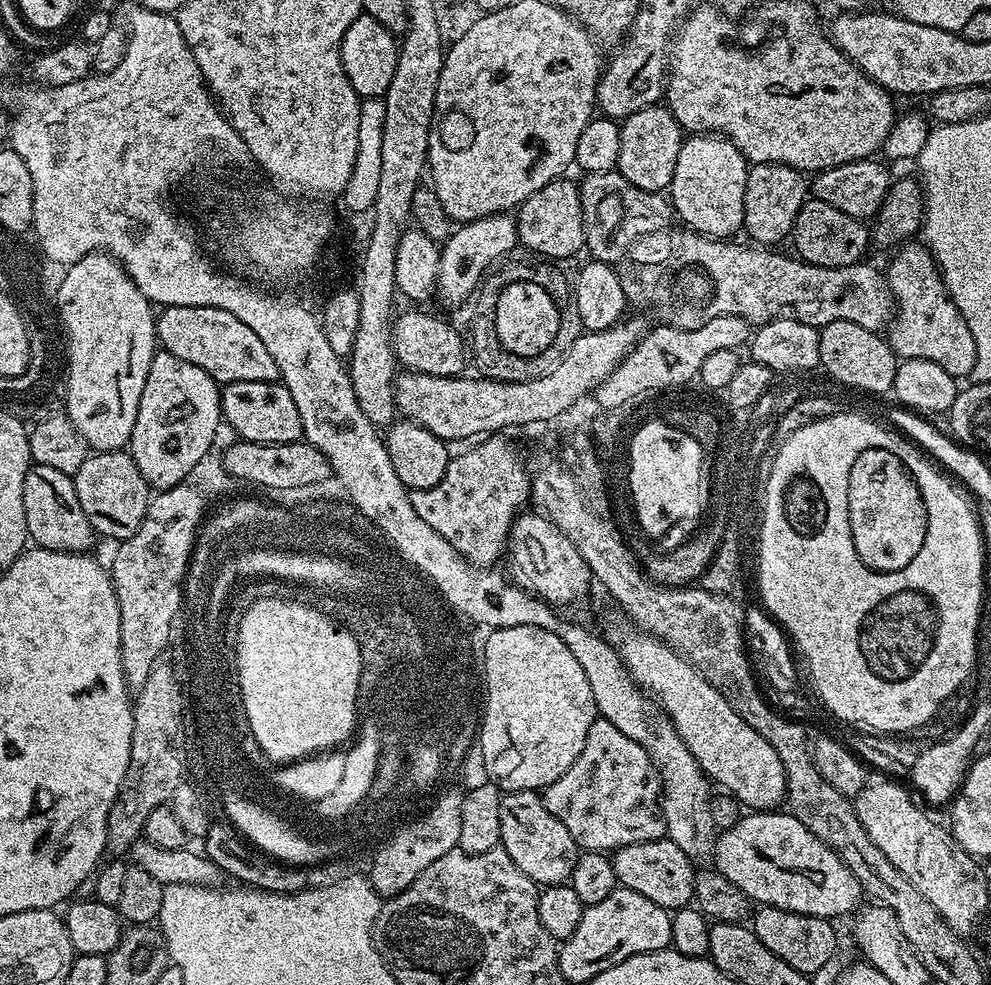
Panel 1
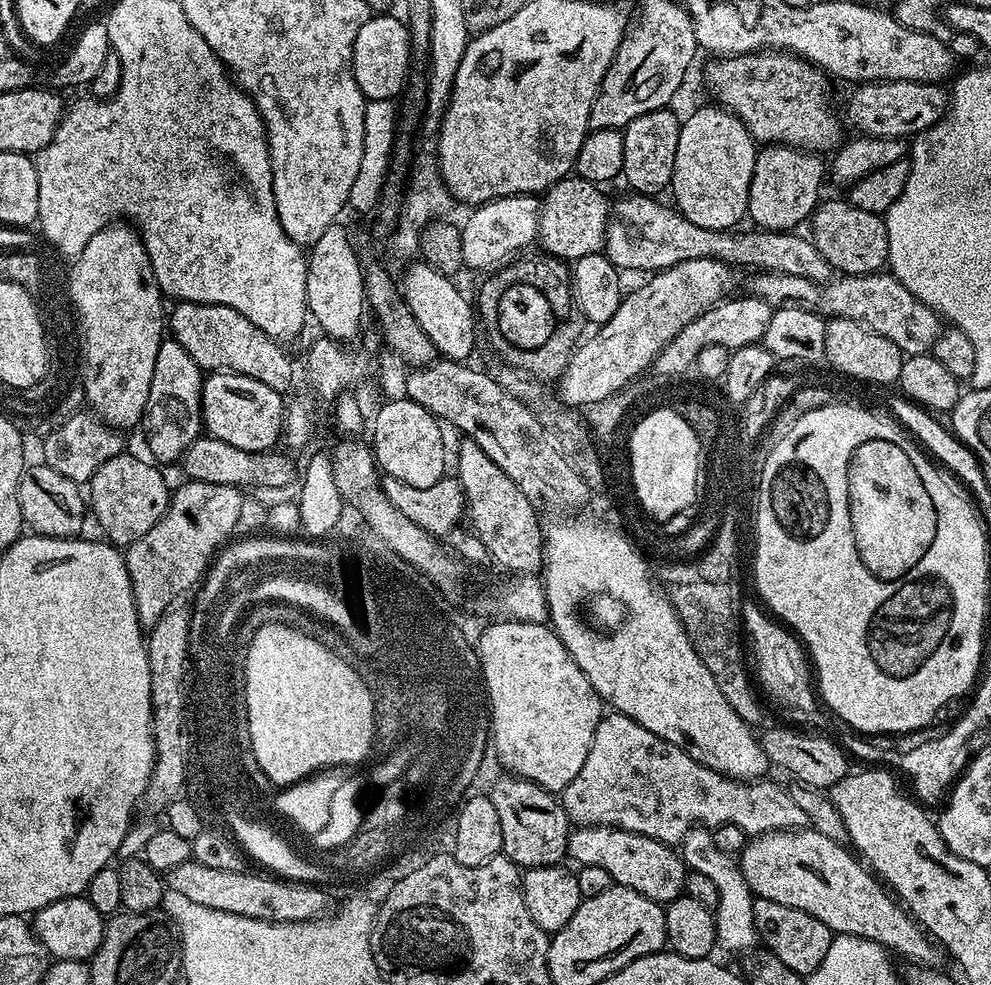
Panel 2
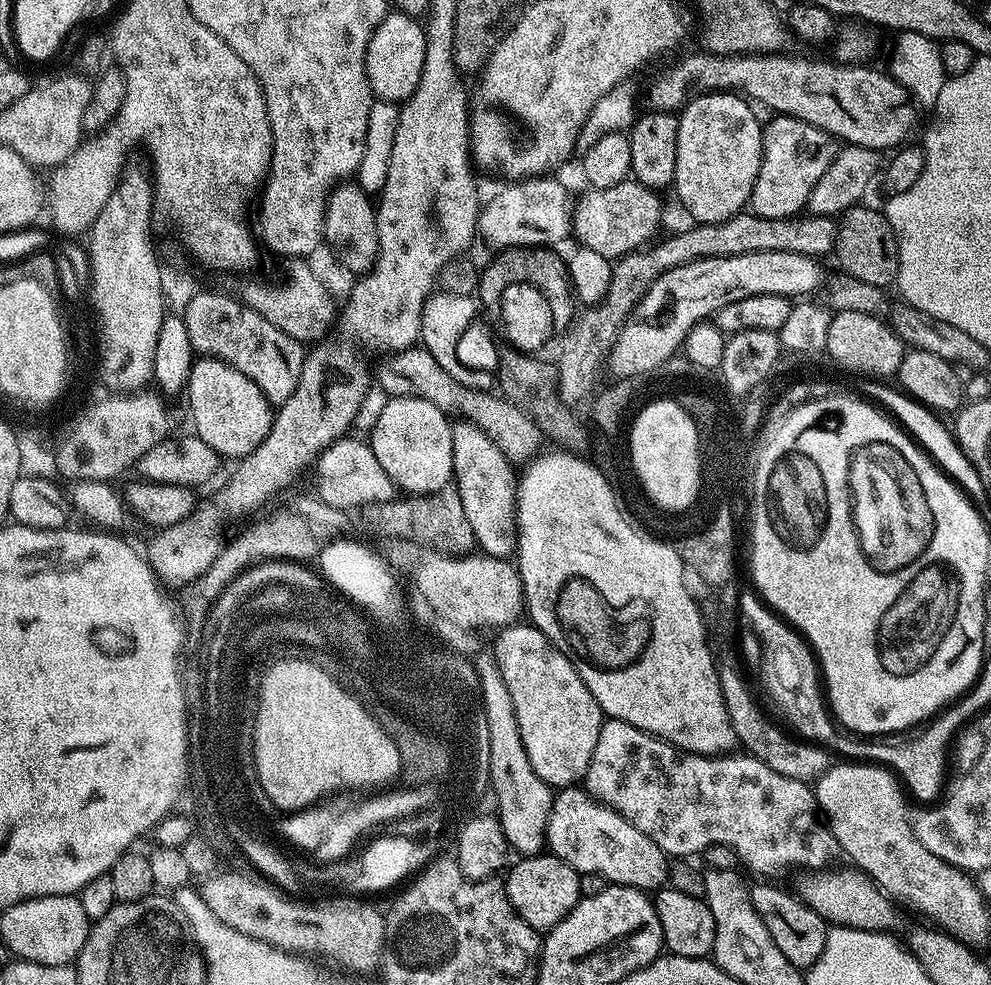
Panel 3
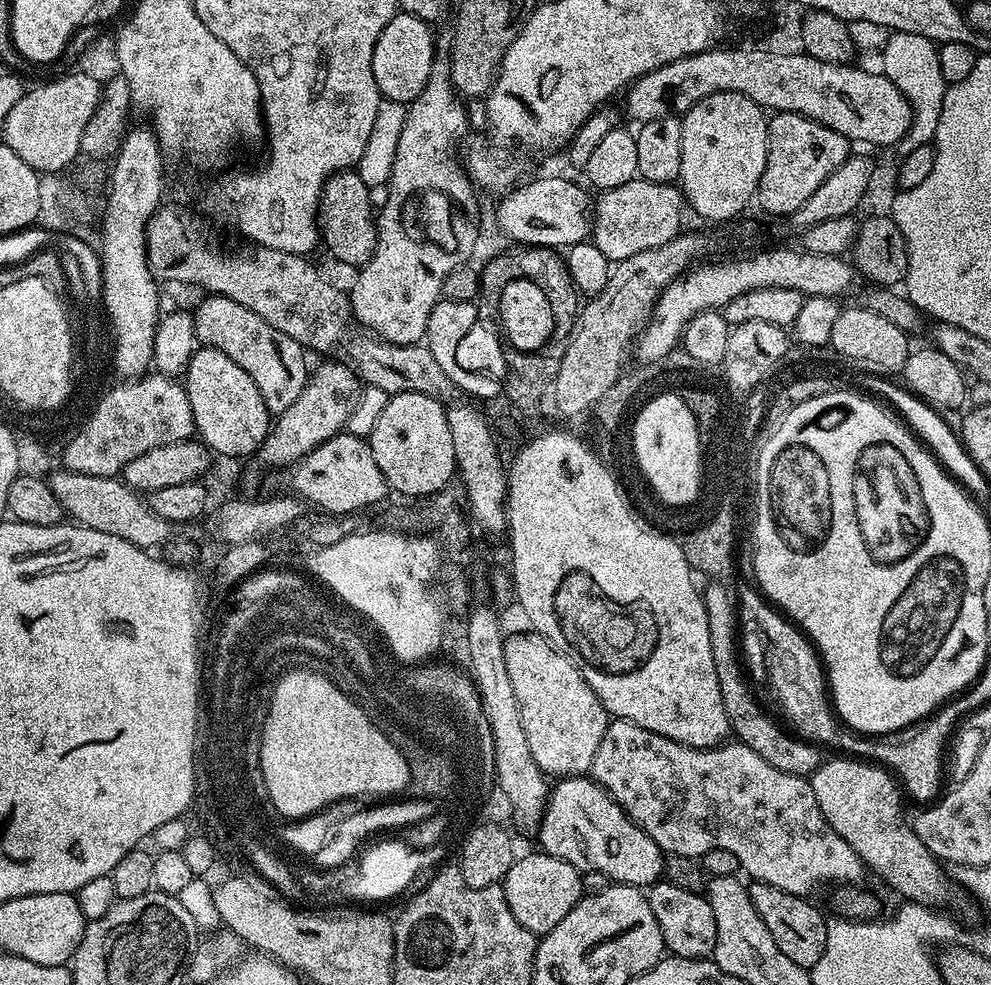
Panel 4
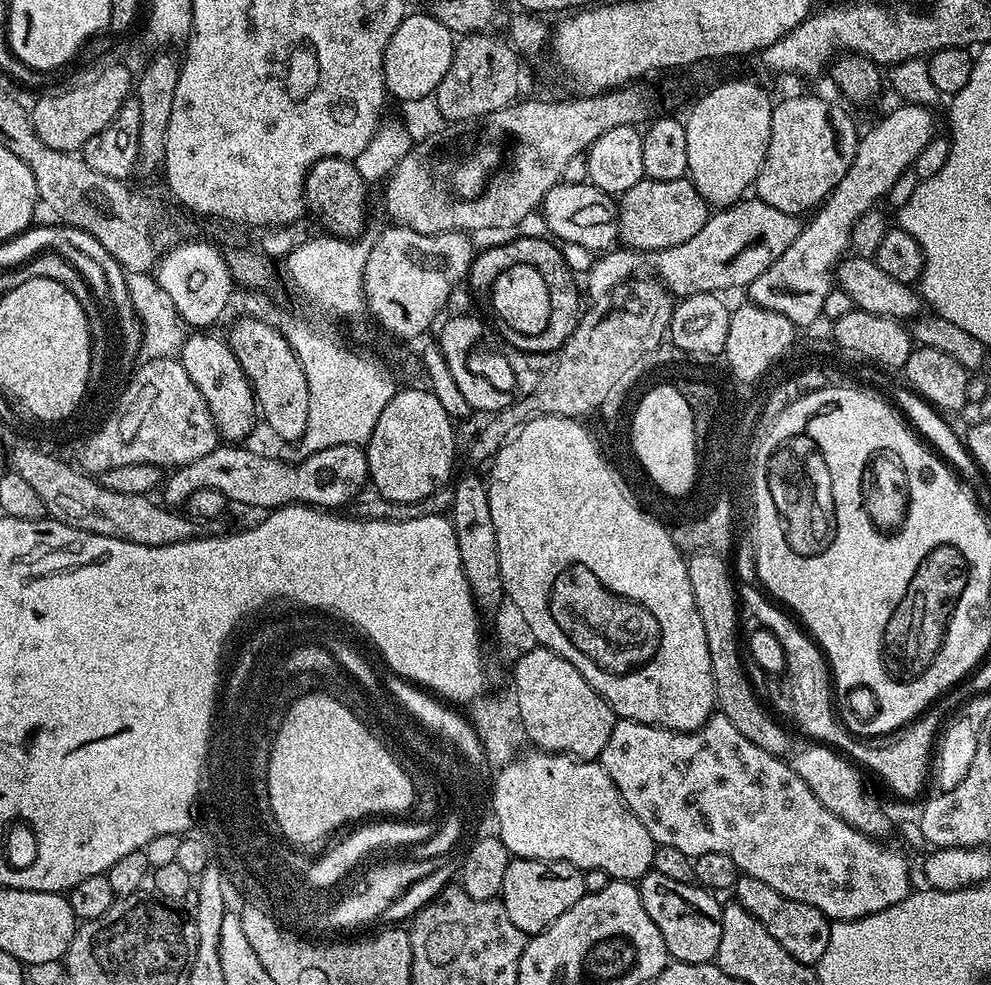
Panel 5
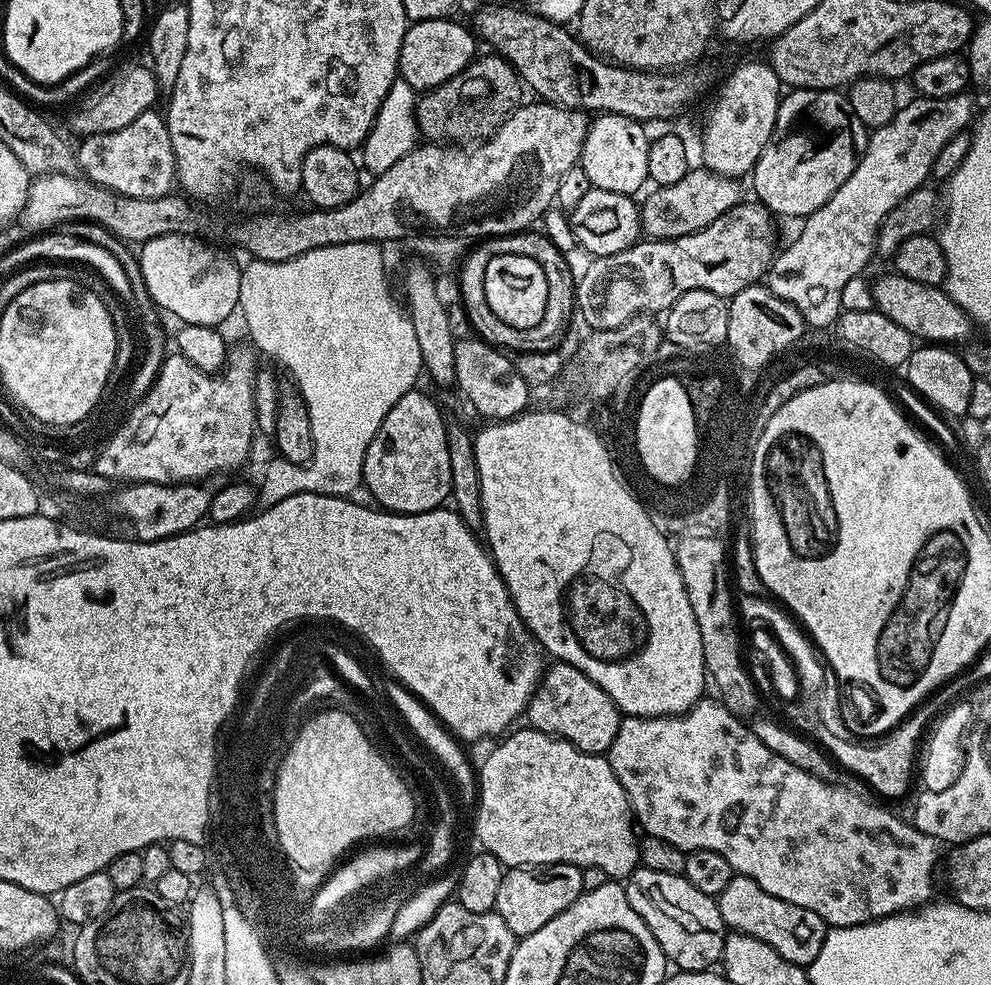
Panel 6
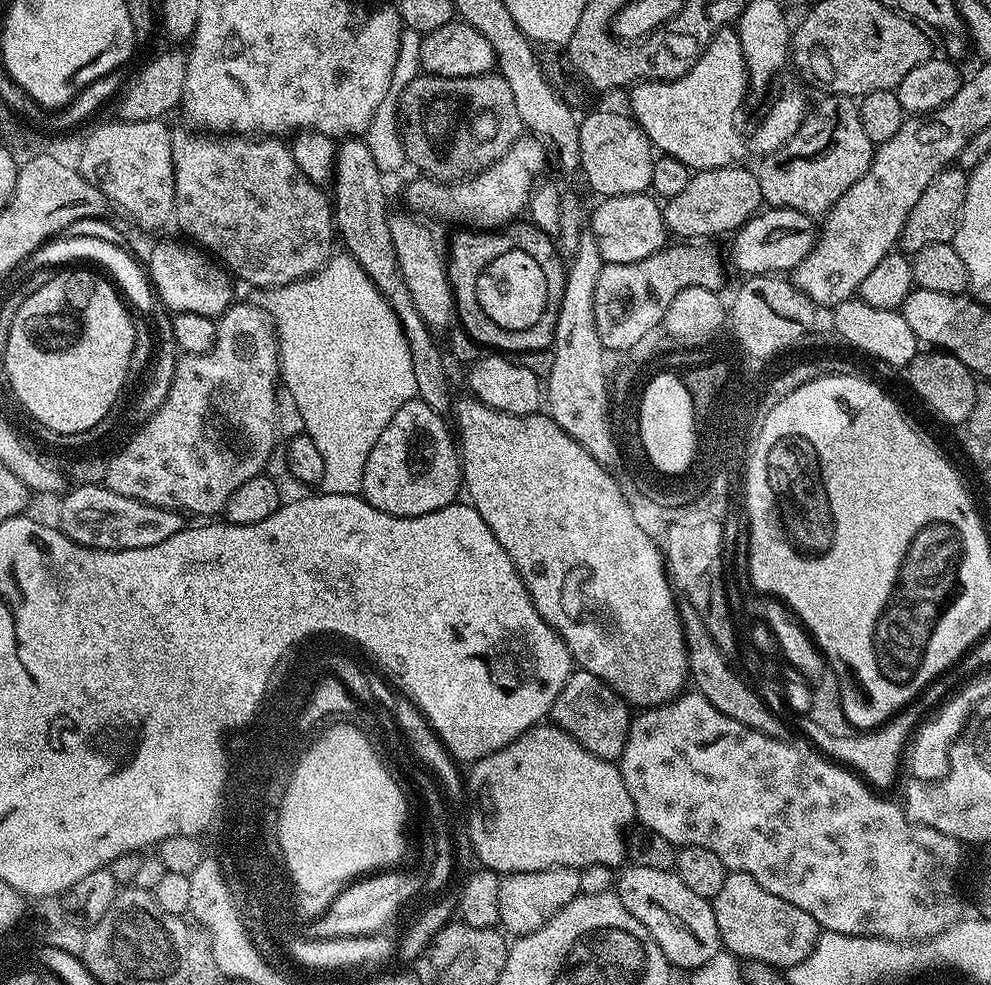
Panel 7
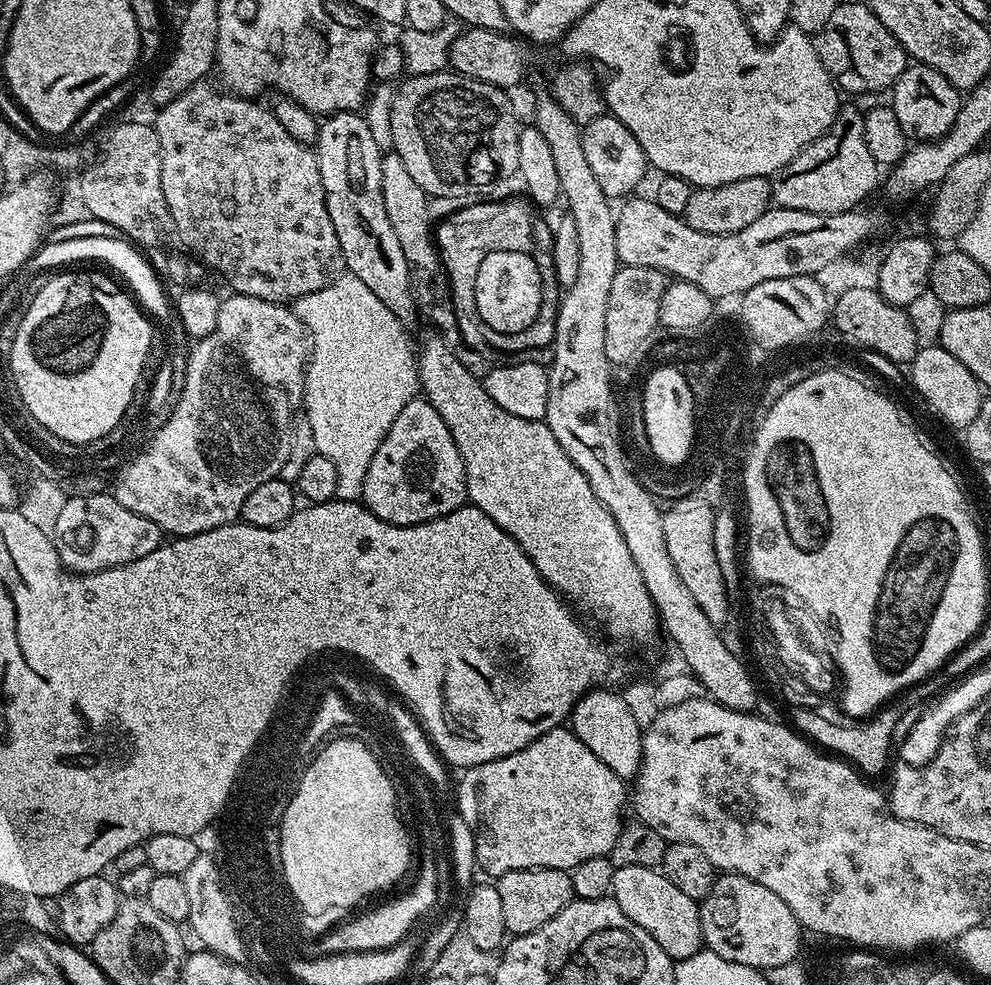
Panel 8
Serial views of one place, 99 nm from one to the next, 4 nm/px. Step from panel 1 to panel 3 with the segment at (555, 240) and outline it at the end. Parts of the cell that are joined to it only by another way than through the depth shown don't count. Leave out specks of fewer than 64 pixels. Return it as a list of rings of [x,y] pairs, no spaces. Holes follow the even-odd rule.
[[[631,178],[618,186],[588,188],[572,211],[571,235],[581,248],[598,250],[598,254],[619,258],[643,249],[660,228],[660,200],[653,189],[642,186]]]

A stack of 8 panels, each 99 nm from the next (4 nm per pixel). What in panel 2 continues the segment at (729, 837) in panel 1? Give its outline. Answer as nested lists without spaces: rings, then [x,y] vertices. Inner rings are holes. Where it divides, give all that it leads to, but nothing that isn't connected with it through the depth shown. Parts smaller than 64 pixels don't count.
[[[810,826],[803,830],[762,832],[759,836],[751,837],[744,845],[744,849],[738,854],[738,863],[753,897],[770,902],[782,902],[782,906],[794,906],[794,910],[806,910],[806,914],[818,918],[818,922],[826,925],[833,934],[861,936],[881,944],[889,953],[898,952],[906,956],[907,961],[921,964],[923,968],[937,967],[941,963],[939,960],[942,952],[931,935],[893,899],[889,889],[847,847],[844,847],[841,841],[826,838],[826,834],[818,834]]]

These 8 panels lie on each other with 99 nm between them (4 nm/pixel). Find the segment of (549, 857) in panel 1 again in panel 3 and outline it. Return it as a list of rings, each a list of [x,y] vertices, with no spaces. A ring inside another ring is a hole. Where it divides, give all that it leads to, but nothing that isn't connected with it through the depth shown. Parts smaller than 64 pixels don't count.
[[[491,655],[479,657],[476,672],[480,676],[481,698],[484,699],[486,725],[490,736],[491,791],[498,800],[496,810],[509,847],[519,855],[539,855],[547,841],[549,812],[554,795],[551,785],[545,783],[532,766],[529,755],[522,746],[522,734],[518,730],[518,718],[514,714],[514,702],[506,690],[506,682]]]

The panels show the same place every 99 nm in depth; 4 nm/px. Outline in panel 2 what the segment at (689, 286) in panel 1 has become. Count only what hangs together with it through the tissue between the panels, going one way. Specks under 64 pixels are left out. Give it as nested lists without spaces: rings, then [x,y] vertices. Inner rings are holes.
[[[881,270],[865,276],[837,275],[826,284],[815,284],[806,278],[794,278],[794,274],[761,271],[756,280],[754,294],[773,306],[801,308],[818,313],[825,318],[846,318],[850,322],[858,322],[874,334],[882,334],[894,342],[900,351],[908,356],[923,356],[931,353],[933,342],[940,337],[942,331],[941,317],[921,304],[898,282],[898,278]]]

